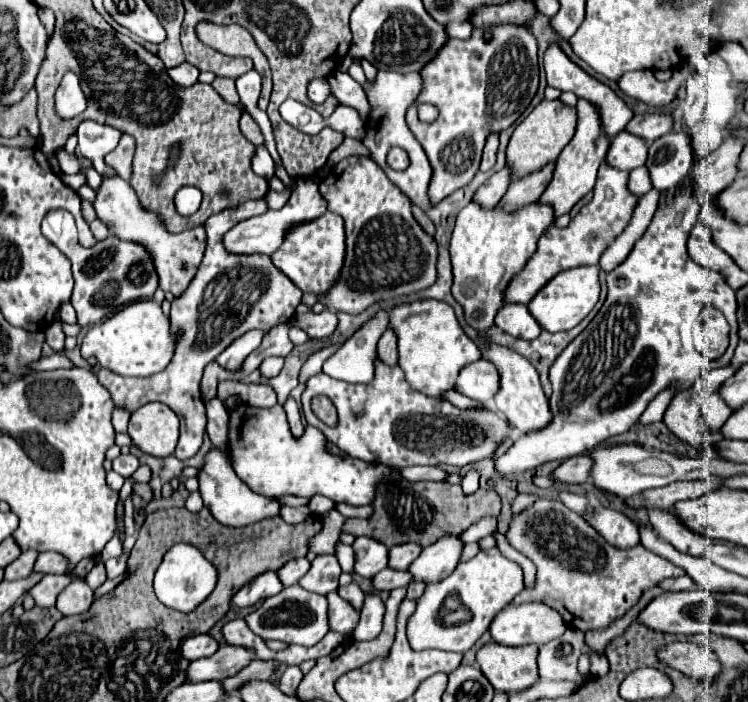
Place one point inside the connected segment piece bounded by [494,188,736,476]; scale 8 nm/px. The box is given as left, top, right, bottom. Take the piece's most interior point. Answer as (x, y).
(640, 341)

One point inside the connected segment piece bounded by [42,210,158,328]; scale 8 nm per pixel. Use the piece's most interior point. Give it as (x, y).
(113, 273)

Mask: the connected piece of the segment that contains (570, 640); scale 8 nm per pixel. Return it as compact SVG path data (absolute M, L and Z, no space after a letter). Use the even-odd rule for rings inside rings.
M566 630L560 638L544 644L538 650L538 674L542 680L570 680L582 684L586 678L576 670L578 656L586 650L584 634Z

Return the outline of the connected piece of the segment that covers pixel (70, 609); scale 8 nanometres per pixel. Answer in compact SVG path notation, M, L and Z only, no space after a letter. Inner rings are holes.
M84 580L70 582L68 588L64 588L64 592L60 592L56 600L56 608L62 614L82 614L90 608L90 604L92 604L92 588L88 588Z

